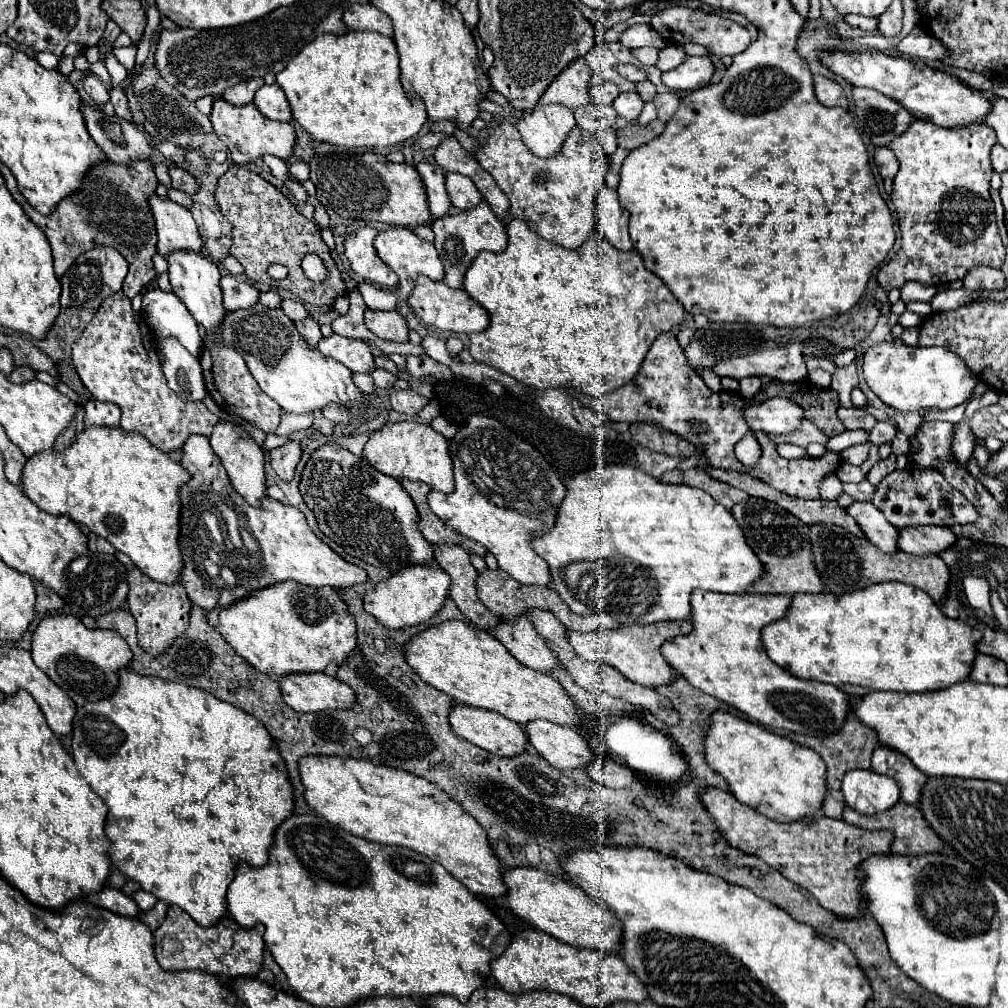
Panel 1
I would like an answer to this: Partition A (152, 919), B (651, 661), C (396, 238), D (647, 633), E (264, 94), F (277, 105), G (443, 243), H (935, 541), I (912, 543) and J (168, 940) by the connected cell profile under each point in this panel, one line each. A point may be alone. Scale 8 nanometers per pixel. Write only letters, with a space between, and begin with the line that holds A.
A
B D
C
E F
G
H I
J

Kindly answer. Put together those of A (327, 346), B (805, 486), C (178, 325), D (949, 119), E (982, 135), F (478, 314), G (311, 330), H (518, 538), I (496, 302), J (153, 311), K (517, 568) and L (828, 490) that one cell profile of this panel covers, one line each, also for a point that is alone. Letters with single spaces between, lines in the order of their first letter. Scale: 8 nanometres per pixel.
A
B
C J
D
E
F
G
H K
I
L

